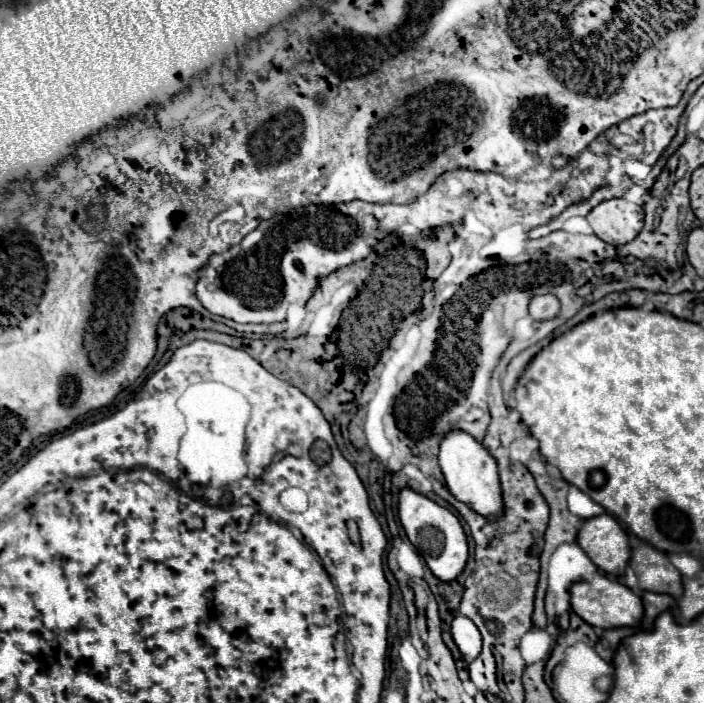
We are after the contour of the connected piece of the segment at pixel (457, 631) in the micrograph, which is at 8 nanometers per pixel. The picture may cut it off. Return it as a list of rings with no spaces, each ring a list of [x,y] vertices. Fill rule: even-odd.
[[[460,613],[454,617],[454,621],[452,621],[452,637],[454,637],[454,643],[458,645],[460,653],[466,659],[474,659],[474,657],[480,655],[480,651],[482,651],[482,635],[468,617],[464,617]]]

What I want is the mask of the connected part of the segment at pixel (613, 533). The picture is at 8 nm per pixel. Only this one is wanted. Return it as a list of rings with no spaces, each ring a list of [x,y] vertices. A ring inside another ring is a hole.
[[[608,513],[584,521],[578,533],[578,545],[598,569],[610,575],[618,575],[630,561],[628,535]]]

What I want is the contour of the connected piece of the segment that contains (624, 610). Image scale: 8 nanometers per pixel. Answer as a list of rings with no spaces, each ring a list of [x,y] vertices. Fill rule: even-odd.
[[[596,573],[592,581],[580,581],[574,583],[570,589],[570,605],[576,615],[580,615],[588,625],[598,629],[612,629],[612,627],[636,627],[642,619],[644,607],[642,599],[634,595],[626,585],[608,579],[604,573]],[[590,591],[596,591],[598,597],[590,599]]]

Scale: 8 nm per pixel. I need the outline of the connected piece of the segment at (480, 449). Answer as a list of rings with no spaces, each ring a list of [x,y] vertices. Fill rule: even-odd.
[[[448,431],[446,437],[442,437],[438,461],[442,467],[442,473],[446,477],[446,485],[452,491],[452,495],[458,501],[464,501],[470,509],[484,517],[498,517],[502,513],[502,489],[498,481],[498,469],[496,459],[490,455],[490,451],[476,441],[466,431]]]

